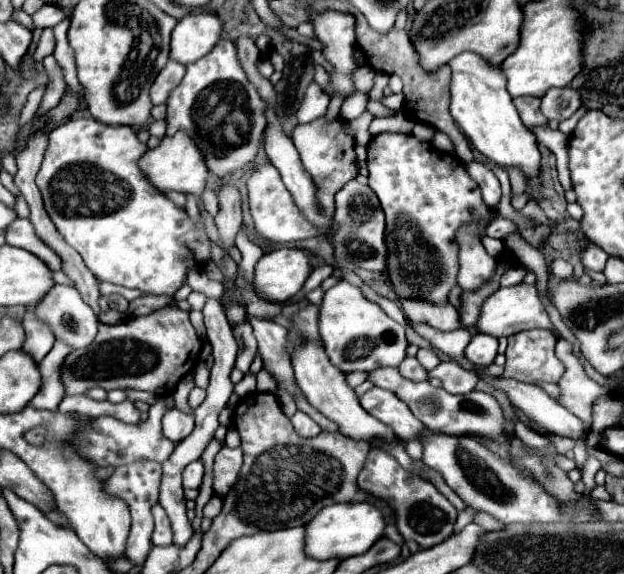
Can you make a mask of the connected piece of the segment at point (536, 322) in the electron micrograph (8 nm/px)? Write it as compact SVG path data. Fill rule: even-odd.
M517 284L517 286L511 286L511 288L499 288L491 296L487 296L483 306L481 306L481 314L475 322L475 328L477 328L477 332L491 334L495 338L517 334L517 332L531 330L531 328L543 328L552 331L557 339L561 338L559 332L549 322L549 316L547 316L545 308L543 308L543 304L537 296L535 286L527 286L527 284Z

